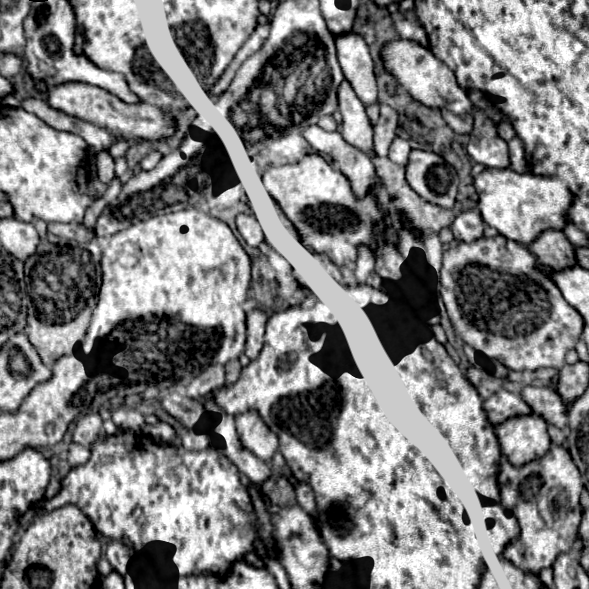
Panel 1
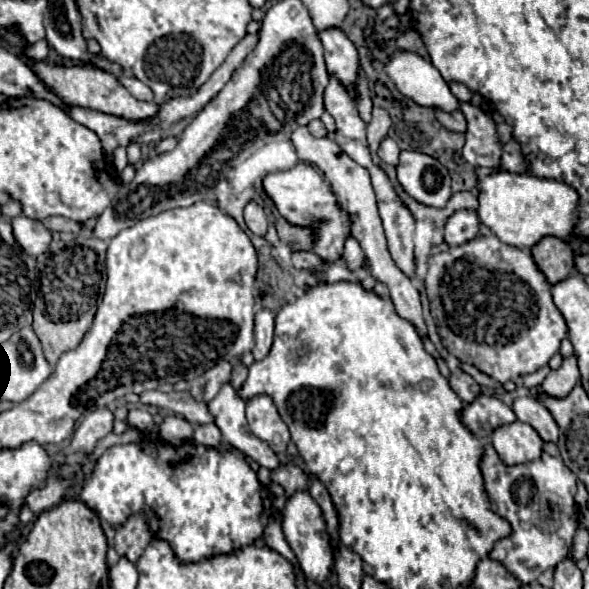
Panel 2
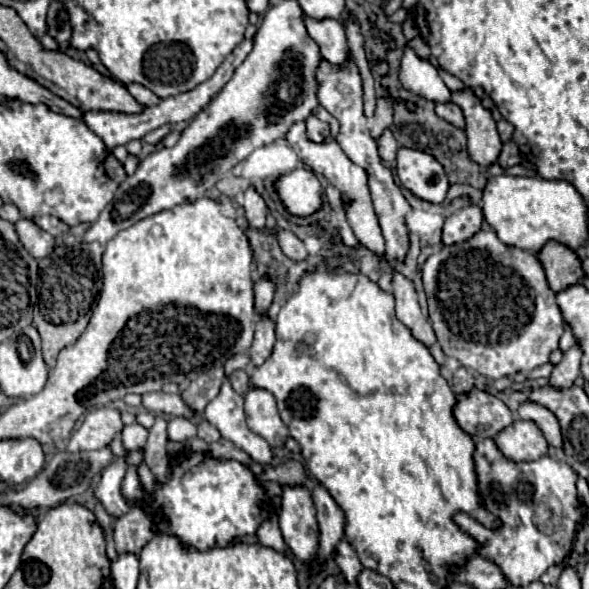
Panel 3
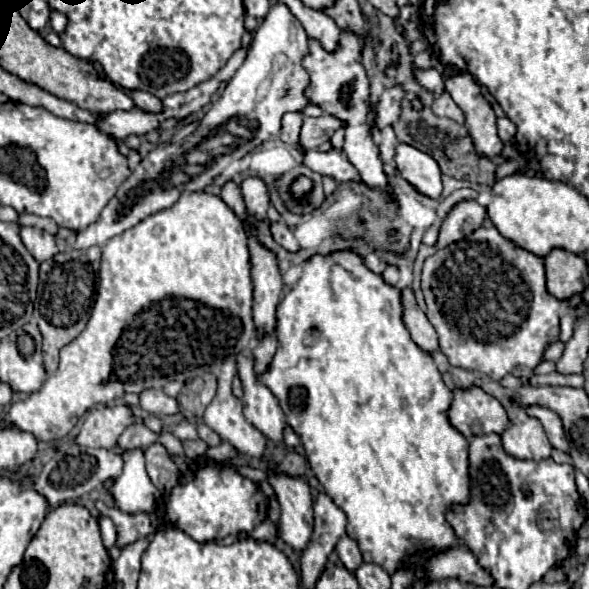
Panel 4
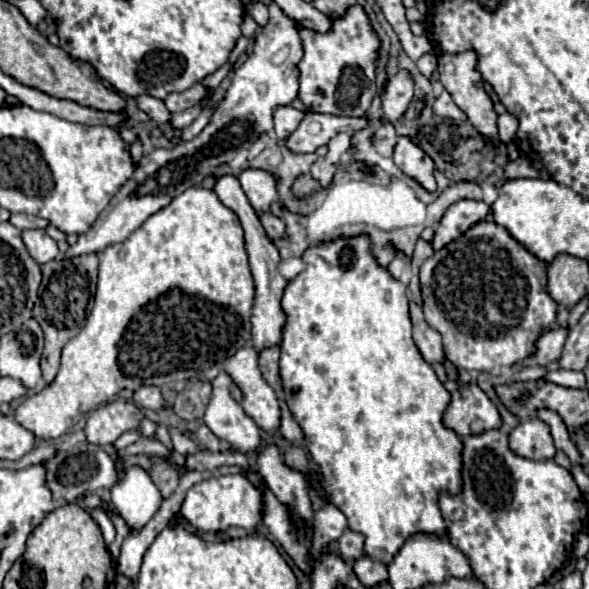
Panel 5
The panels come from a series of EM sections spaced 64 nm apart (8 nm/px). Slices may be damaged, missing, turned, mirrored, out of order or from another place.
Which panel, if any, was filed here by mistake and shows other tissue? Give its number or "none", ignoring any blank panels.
none

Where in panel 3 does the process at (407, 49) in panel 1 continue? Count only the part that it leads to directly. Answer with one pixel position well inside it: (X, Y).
(422, 77)

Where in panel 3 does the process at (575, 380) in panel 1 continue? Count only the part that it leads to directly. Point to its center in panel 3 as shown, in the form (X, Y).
(568, 370)

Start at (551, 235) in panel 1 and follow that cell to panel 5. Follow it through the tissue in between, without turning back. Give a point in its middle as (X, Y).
(570, 281)

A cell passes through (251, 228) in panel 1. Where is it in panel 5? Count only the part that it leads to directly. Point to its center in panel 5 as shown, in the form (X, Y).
(260, 185)

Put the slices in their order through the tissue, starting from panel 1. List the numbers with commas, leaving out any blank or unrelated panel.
1, 2, 3, 4, 5

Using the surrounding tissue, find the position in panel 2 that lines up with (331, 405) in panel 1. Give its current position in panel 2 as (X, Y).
(343, 399)

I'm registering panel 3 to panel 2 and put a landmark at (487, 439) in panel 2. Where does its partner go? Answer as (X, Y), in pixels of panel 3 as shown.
(487, 439)

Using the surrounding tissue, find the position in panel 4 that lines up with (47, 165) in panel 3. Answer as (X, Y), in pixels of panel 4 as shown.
(47, 165)

